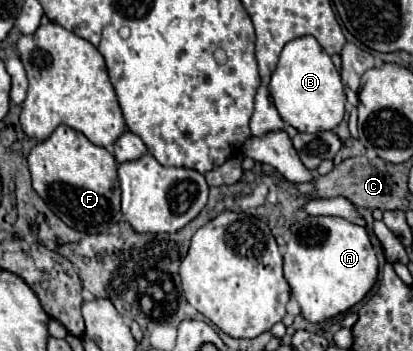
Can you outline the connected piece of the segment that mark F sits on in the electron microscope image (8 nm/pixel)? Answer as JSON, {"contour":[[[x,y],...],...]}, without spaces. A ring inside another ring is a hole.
{"contour":[[[59,126],[47,140],[39,142],[29,152],[27,162],[35,192],[67,226],[87,234],[101,234],[123,220],[117,160],[105,148],[89,142],[81,132]]]}

